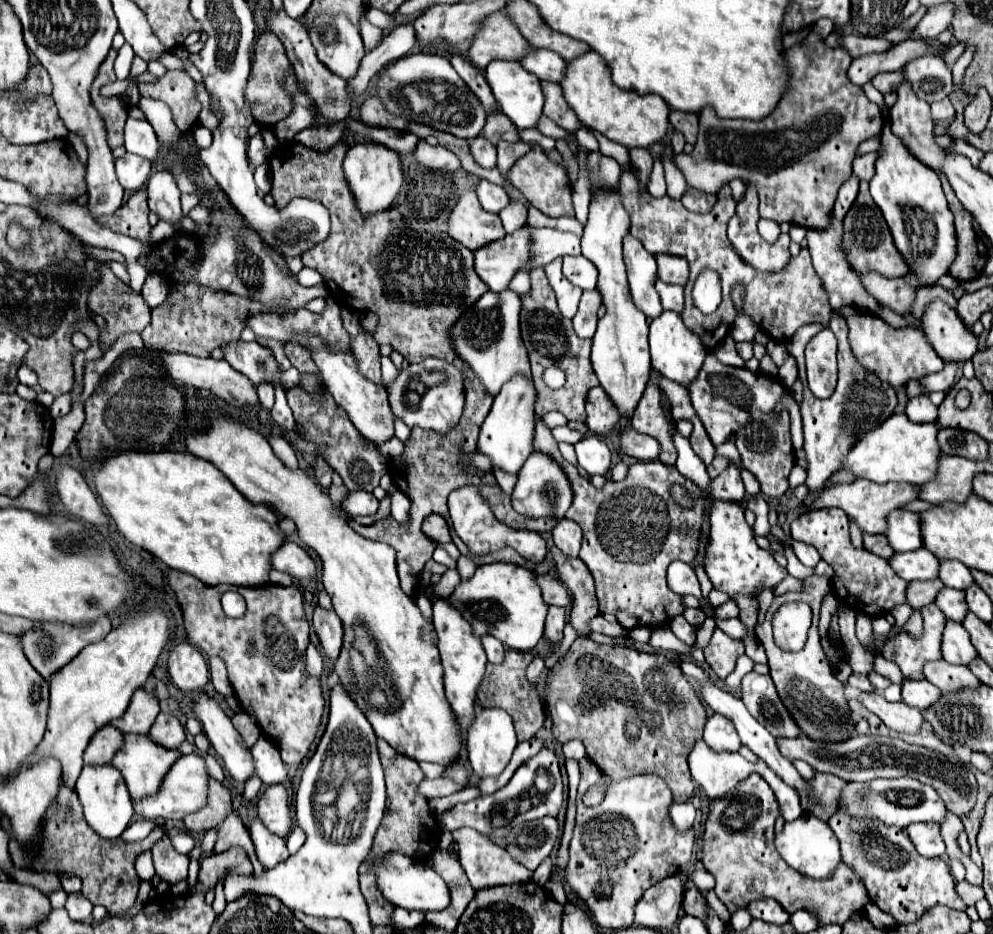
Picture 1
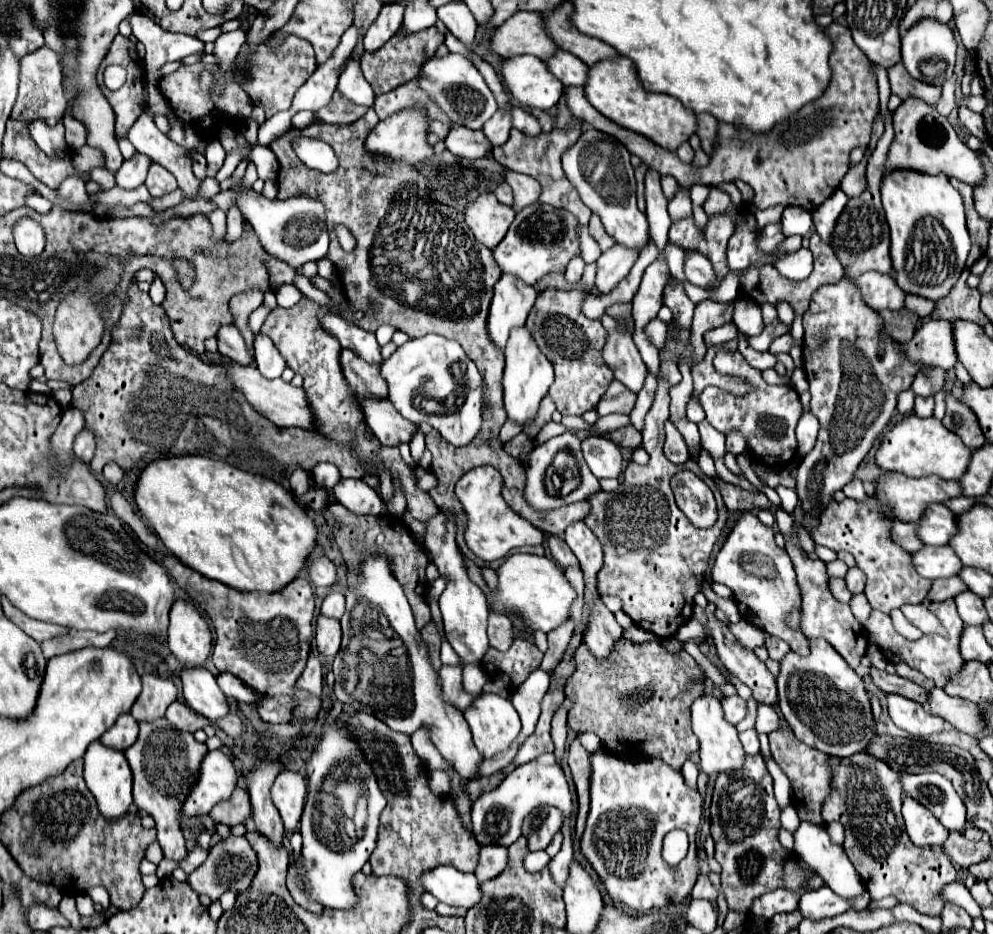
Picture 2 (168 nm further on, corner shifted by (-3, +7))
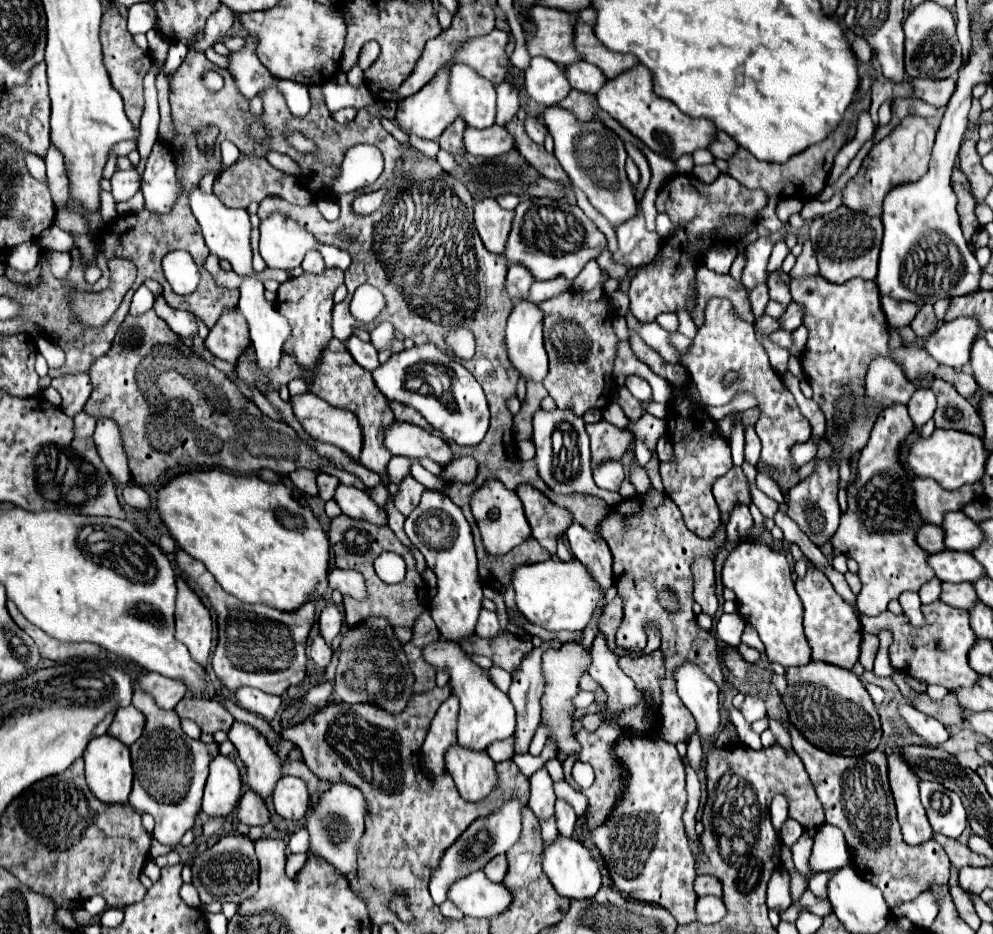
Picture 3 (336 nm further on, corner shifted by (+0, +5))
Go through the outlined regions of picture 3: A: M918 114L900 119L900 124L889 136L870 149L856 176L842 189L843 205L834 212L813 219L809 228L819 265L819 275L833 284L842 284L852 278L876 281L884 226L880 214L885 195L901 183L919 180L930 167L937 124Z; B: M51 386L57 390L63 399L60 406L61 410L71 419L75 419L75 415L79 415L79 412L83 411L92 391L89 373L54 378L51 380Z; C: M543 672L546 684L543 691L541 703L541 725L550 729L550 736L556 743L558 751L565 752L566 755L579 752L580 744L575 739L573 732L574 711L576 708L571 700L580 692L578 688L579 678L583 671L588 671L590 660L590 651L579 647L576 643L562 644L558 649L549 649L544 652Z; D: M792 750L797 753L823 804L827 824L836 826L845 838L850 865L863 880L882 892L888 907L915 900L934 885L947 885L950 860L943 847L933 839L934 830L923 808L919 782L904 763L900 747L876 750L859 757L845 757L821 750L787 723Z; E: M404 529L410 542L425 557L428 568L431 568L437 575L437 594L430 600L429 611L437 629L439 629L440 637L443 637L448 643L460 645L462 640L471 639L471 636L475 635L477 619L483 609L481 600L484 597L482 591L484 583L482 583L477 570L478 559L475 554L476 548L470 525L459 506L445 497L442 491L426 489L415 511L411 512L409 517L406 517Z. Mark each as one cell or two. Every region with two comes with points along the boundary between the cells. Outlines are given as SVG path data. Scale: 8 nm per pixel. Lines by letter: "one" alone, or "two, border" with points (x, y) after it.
A: two, border (843, 205), (861, 211), (879, 217)
B: one
C: one
D: two, border (888, 752), (888, 783), (892, 792), (902, 838), (910, 845), (917, 845), (932, 839)
E: one

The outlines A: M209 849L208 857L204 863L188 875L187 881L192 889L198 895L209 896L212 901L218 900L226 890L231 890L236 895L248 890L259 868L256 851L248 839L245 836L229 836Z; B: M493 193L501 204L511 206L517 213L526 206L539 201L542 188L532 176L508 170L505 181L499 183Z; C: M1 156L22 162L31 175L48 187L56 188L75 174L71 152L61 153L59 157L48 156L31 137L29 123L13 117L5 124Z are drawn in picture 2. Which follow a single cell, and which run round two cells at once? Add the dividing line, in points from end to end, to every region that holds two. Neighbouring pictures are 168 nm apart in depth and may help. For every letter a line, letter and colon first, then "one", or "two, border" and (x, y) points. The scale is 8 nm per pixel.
A: one
B: two, border (505, 180), (512, 191), (513, 203), (511, 207)
C: one

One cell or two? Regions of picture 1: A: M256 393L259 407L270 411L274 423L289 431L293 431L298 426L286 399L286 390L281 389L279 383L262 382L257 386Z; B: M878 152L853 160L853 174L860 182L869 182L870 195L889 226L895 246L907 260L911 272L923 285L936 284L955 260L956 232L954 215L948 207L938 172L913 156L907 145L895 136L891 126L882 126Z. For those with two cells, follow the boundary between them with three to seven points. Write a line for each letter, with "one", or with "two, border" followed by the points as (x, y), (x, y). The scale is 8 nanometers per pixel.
A: two, border (272, 383), (274, 401), (270, 411)
B: two, border (878, 152), (874, 163), (874, 173), (869, 182)

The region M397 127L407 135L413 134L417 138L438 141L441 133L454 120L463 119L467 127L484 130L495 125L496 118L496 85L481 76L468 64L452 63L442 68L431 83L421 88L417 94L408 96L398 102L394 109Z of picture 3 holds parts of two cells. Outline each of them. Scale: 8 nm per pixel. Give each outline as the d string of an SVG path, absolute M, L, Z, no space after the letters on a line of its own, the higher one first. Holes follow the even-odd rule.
M452 63L447 93L467 127L484 130L495 125L496 85L468 64Z
M449 67L442 68L442 71L438 72L438 76L435 76L431 83L421 88L417 94L398 102L398 107L394 109L396 111L394 118L397 121L397 127L405 134L413 134L420 139L438 141L445 128L459 116L459 111L456 111L447 93L448 69Z

